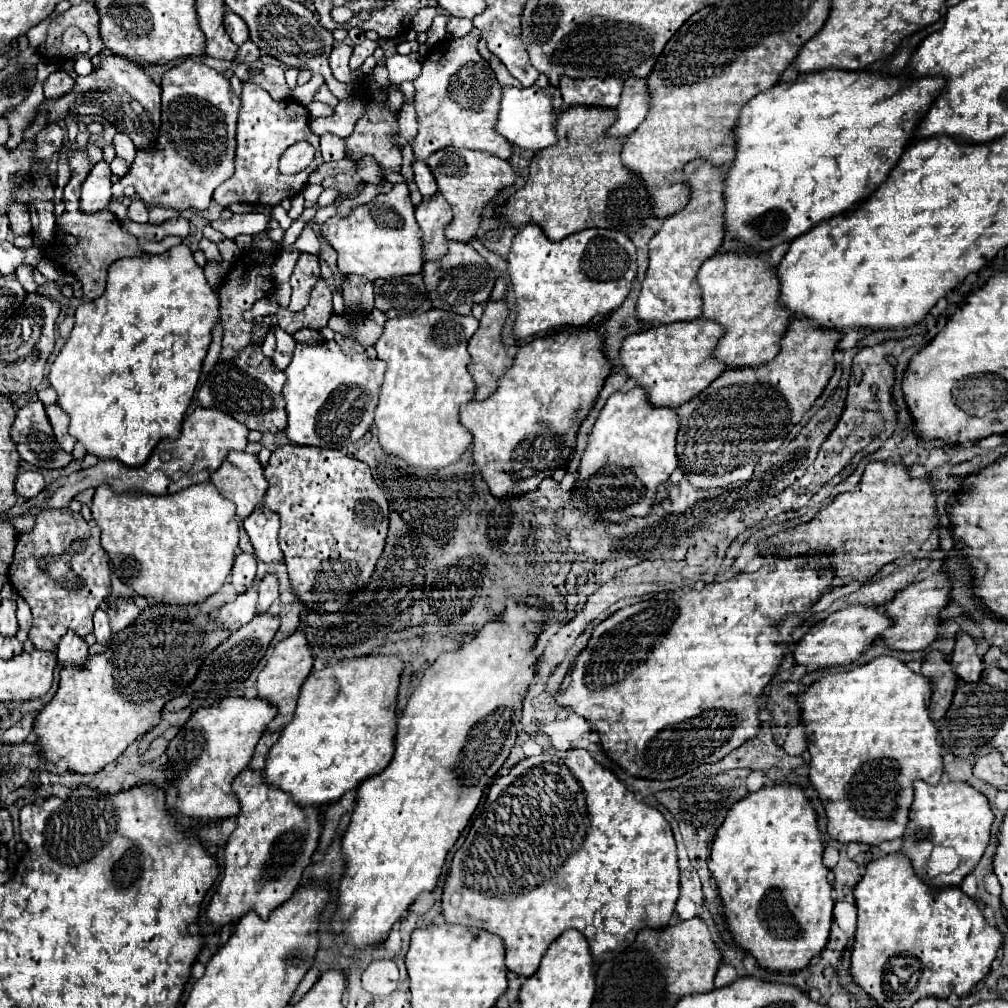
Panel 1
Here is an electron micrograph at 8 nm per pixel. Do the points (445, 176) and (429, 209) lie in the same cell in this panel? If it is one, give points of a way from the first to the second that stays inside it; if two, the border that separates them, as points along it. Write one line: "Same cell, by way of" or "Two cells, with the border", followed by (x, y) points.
Two cells, with the border (438, 191), (449, 203), (453, 213), (450, 224), (447, 224), (447, 227), (444, 229), (448, 241)

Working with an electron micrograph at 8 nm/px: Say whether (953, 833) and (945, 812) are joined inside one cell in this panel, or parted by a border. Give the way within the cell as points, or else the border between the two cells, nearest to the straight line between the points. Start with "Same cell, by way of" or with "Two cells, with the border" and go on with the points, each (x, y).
Same cell, by way of (946, 827)

